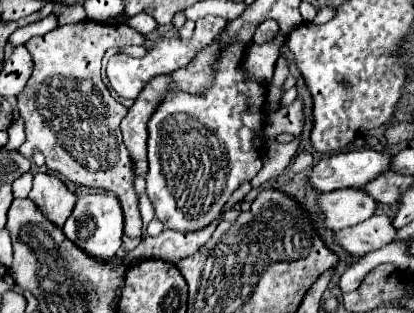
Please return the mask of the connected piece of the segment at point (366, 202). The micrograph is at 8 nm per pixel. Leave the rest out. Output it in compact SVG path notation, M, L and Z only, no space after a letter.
M346 188L334 190L330 194L320 194L318 198L320 218L324 228L336 232L358 222L364 222L376 212L376 202L362 190Z

